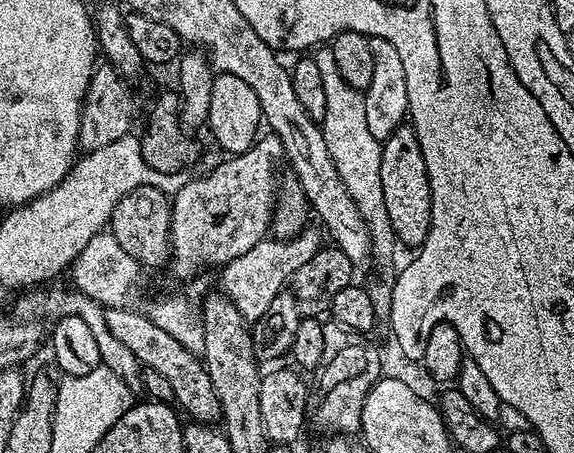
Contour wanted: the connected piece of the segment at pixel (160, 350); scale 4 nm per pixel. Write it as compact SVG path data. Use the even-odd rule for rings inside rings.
M112 306L106 310L108 328L112 331L112 336L116 336L116 340L127 345L132 356L136 356L145 369L160 372L160 376L166 377L171 382L174 402L183 411L186 409L193 421L217 423L222 417L220 400L216 396L216 388L212 388L212 380L199 355L186 350L184 344L180 344L178 340L172 340L172 336L164 332L164 328L156 328L149 313L142 311L141 314L138 310L130 309L126 306Z

